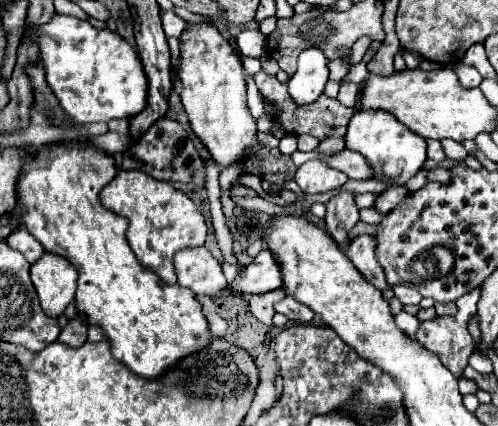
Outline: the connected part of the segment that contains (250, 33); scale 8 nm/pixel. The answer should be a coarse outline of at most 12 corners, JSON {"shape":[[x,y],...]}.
{"shape":[[244,29],[236,37],[238,51],[250,57],[264,53],[266,35]]}

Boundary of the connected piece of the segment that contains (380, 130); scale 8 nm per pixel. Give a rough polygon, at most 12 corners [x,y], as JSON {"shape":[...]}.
{"shape":[[356,111],[346,149],[388,189],[426,163],[426,141],[386,111]]}

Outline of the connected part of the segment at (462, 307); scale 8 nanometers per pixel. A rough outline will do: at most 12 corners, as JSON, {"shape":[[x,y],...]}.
{"shape":[[480,287],[458,299],[456,317],[424,321],[414,335],[462,375],[474,341],[466,323]]}

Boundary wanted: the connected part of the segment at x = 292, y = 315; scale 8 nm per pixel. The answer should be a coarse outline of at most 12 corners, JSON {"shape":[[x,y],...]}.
{"shape":[[286,295],[274,311],[294,323],[310,323],[310,307]]}

